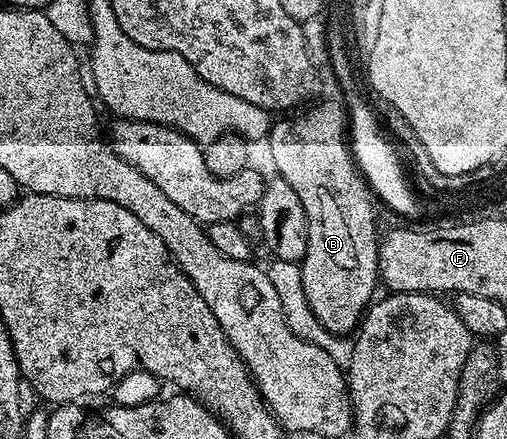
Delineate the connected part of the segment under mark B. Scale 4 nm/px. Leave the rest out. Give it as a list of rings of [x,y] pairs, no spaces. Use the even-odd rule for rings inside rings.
[[[342,103],[339,104],[319,104],[316,106],[316,108],[308,107],[306,110],[308,112],[300,111],[298,114],[300,116],[295,116],[292,118],[292,120],[283,120],[287,118],[279,118],[272,123],[270,129],[269,129],[269,141],[271,140],[271,160],[273,163],[275,163],[275,168],[278,173],[278,175],[283,179],[285,182],[289,182],[289,186],[293,186],[293,190],[297,190],[297,198],[301,198],[301,206],[305,206],[305,218],[309,222],[309,246],[307,247],[307,253],[305,254],[305,258],[301,262],[302,272],[303,272],[303,280],[304,280],[304,290],[305,290],[305,296],[308,298],[309,306],[312,307],[313,314],[316,315],[317,321],[325,328],[325,330],[334,333],[336,336],[342,336],[346,337],[348,334],[354,333],[356,329],[358,329],[362,318],[363,313],[367,311],[369,305],[372,303],[373,297],[376,295],[375,292],[375,284],[378,285],[380,283],[379,279],[379,245],[381,243],[381,236],[380,233],[377,231],[377,225],[376,225],[376,205],[374,203],[371,204],[371,200],[373,201],[373,193],[367,183],[366,180],[363,179],[363,173],[359,171],[358,164],[355,163],[354,155],[351,151],[351,146],[349,143],[349,116],[348,113],[345,111],[344,105]]]

